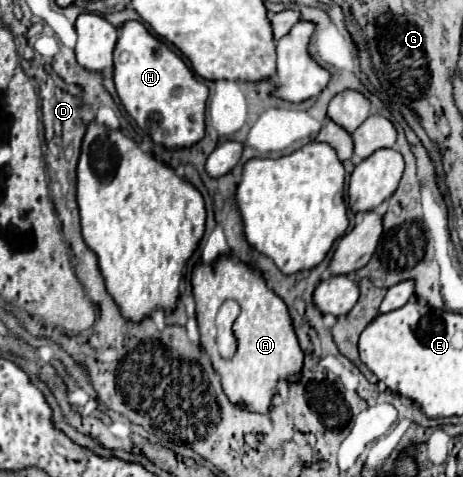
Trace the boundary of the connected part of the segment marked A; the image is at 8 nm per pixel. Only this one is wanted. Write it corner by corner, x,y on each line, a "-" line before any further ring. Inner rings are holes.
231,257
219,259
215,265
197,265
193,269
193,297
195,297
195,305
197,305
197,323
199,323
199,333
201,333
201,347
203,351
209,355
213,369
219,373
221,377
221,385
225,395
229,397
229,401
241,409
253,411
253,413
265,413
269,411
269,407
273,405
273,397
277,395
277,381
283,379
287,383
295,383
301,379
301,371
303,371
303,351
297,343
293,325
291,325
291,317
289,311
285,307
285,303
281,301
281,297
277,297
263,281
263,277
255,275
245,263
235,263
-
235,299
241,305
241,315
235,321
235,329
239,335
239,349
237,355
231,361
223,361
217,355
217,347
215,347
215,315
219,311
219,307
229,301

